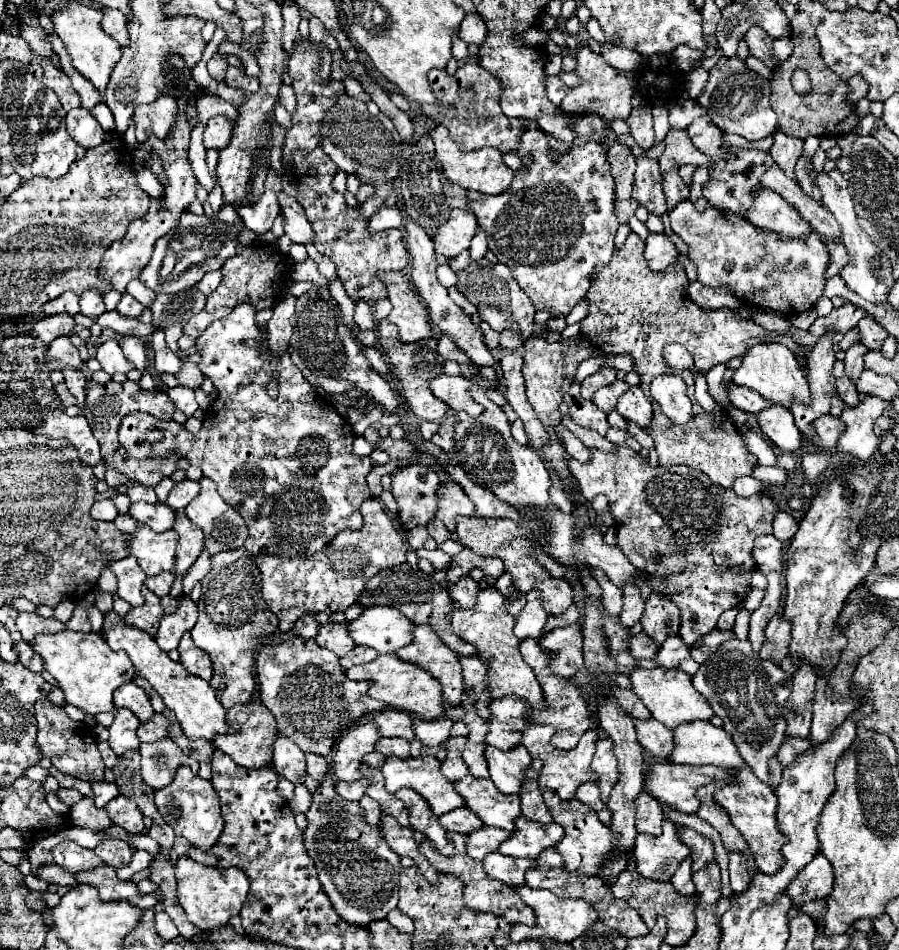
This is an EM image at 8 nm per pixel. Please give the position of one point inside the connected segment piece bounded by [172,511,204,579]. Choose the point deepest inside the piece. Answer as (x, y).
(190, 543)

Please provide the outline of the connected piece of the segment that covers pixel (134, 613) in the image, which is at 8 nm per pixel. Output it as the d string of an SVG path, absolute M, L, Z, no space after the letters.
M146 585L142 587L142 595L144 595L144 605L140 607L132 607L126 615L124 615L124 623L138 627L150 635L156 635L158 631L158 623L164 617L164 609L160 605L160 597L150 595L150 589L146 589Z

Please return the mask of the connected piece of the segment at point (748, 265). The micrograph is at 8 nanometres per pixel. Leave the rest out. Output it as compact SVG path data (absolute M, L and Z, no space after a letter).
M688 199L668 211L668 217L672 231L688 245L688 259L696 265L702 285L728 285L744 303L770 307L786 317L808 311L822 297L830 253L816 231L792 239L776 231L758 229L738 215L722 215L710 205L704 211L696 211Z

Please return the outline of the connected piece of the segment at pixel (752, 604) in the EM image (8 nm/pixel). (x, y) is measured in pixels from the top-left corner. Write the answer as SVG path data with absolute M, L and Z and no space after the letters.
M752 589L752 591L746 595L746 599L744 599L742 607L744 607L744 609L748 609L748 611L754 611L754 609L760 605L762 597L764 597L764 591L762 591L762 589Z

